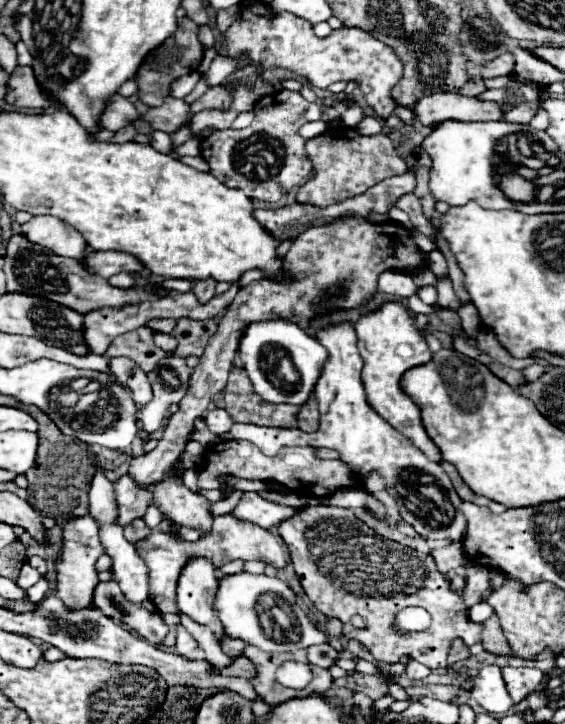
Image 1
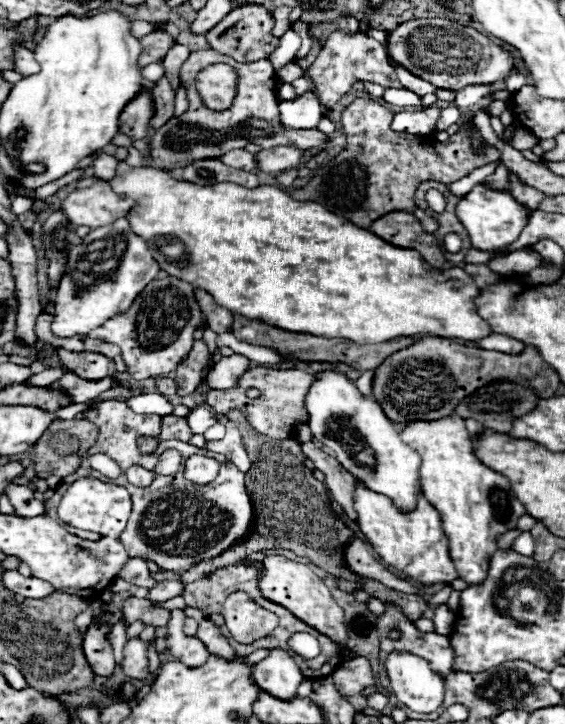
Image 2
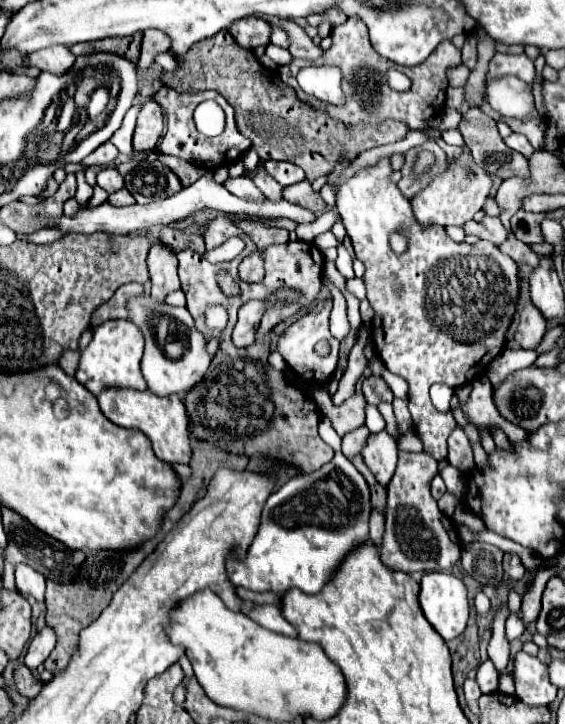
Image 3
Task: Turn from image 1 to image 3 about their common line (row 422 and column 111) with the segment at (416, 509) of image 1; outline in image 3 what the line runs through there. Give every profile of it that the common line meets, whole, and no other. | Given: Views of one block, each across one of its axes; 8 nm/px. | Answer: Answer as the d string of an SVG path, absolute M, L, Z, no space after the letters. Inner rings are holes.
M112 320L94 328L92 342L82 350L76 380L88 388L94 396L104 388L134 388L146 390L146 380L140 372L140 360L144 352L144 336L129 320Z

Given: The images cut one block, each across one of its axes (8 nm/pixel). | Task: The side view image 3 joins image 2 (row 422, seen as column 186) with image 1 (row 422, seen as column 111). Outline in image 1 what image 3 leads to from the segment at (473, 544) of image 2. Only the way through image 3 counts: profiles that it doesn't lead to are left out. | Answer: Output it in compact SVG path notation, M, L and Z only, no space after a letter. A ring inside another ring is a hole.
M388 300L376 310L366 310L354 324L356 336L358 336L358 352L364 360L362 368L362 384L366 390L368 404L386 420L390 422L398 432L406 434L418 446L430 460L438 462L440 452L434 446L434 442L428 438L422 420L420 420L420 408L402 392L400 388L400 378L406 370L426 364L432 360L432 352L424 338L420 336L412 312L402 304Z

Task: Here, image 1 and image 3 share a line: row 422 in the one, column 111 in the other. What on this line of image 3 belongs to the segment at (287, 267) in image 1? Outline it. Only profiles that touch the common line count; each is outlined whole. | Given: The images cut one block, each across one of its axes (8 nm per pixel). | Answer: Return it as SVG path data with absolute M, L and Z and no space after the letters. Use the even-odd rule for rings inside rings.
M116 168L100 170L96 180L98 180L98 186L104 188L108 194L112 194L112 192L116 192L116 190L120 190L124 186L124 178L120 176L120 172Z

